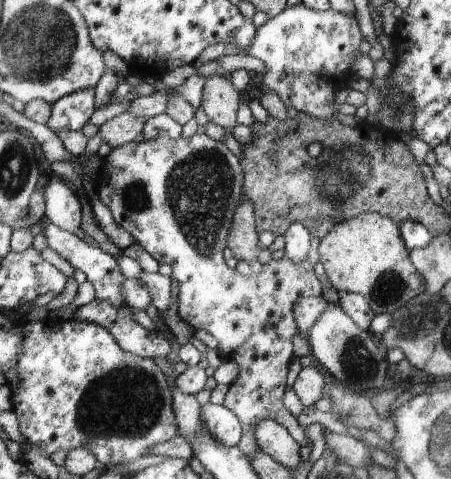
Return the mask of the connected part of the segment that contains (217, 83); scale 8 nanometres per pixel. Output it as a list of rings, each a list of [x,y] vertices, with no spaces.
[[[213,74],[206,78],[202,94],[202,110],[210,123],[222,126],[232,133],[238,125],[236,110],[240,104],[240,94],[230,82],[230,74]]]

